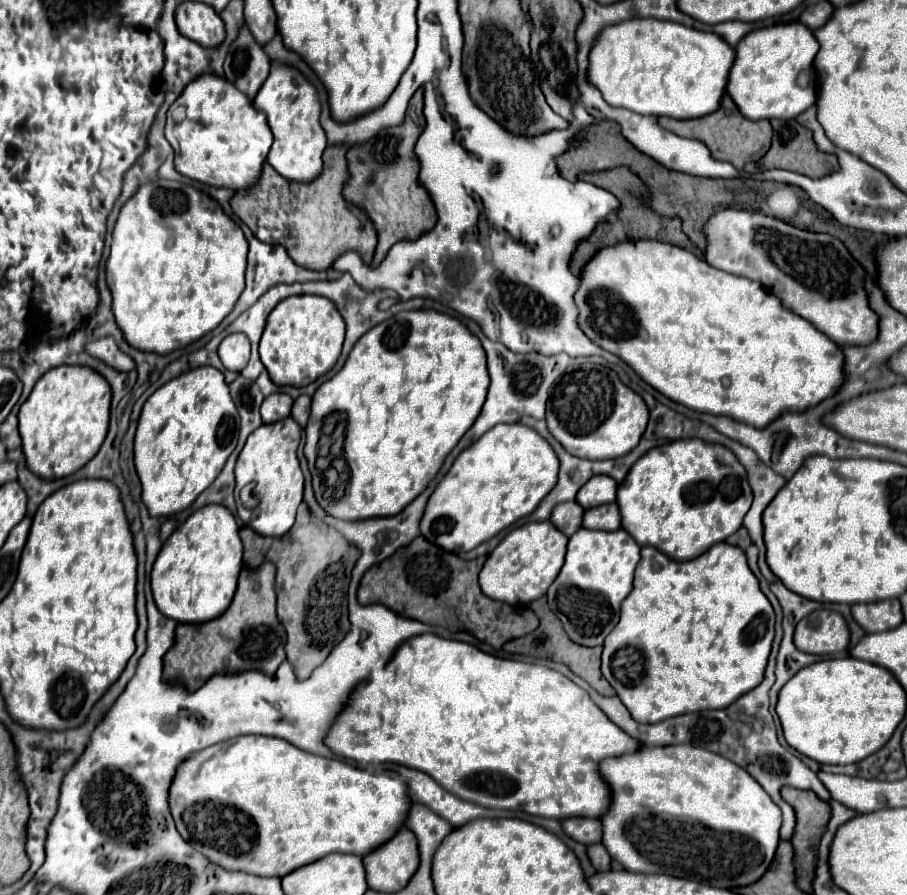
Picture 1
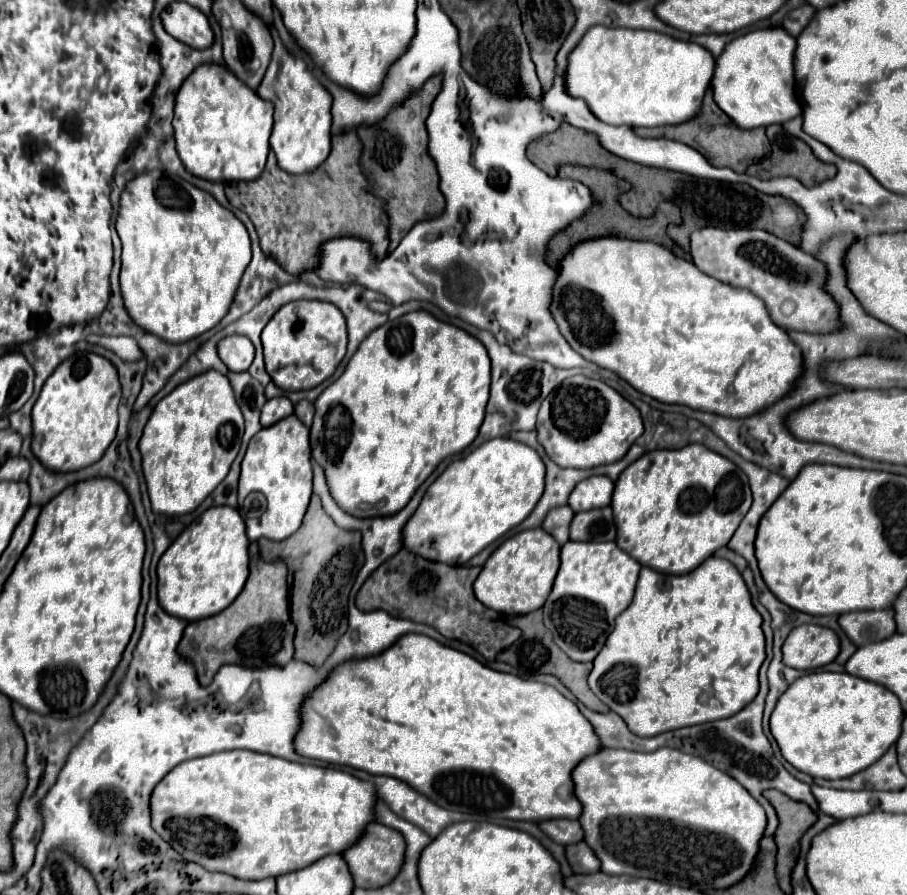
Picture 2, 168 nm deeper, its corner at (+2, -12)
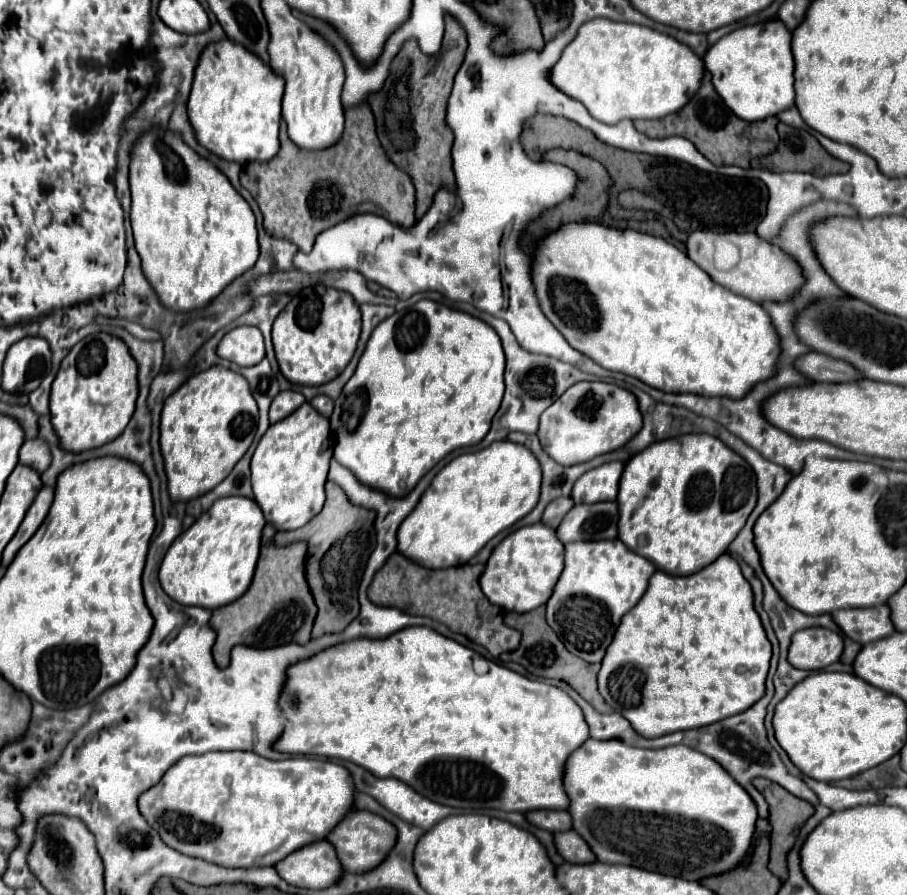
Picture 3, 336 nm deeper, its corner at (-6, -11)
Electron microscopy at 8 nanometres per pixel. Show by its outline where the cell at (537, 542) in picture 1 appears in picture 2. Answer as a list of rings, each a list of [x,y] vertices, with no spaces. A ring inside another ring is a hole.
[[[543,528],[523,530],[507,538],[483,564],[481,574],[475,580],[475,596],[487,608],[499,614],[529,614],[539,610],[553,586],[559,570],[559,550],[561,546]]]

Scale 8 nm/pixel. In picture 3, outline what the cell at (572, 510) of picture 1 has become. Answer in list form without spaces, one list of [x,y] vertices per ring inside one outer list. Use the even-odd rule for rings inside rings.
[[[559,497],[559,499],[551,501],[551,503],[547,505],[543,517],[541,517],[541,523],[557,529],[557,527],[561,525],[561,519],[567,515],[567,511],[571,511],[573,505],[575,505],[575,503],[573,503],[571,497]]]

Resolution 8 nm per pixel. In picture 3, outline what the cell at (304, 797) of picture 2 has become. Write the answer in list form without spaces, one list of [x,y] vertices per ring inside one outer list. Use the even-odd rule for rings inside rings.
[[[215,751],[215,753],[205,753],[205,755],[191,755],[191,757],[183,757],[179,759],[177,765],[173,765],[163,777],[161,781],[147,789],[141,797],[139,797],[139,807],[143,817],[147,819],[147,823],[161,835],[161,839],[177,849],[179,853],[185,853],[189,857],[199,857],[203,861],[209,863],[217,863],[221,867],[273,867],[277,865],[281,859],[285,859],[287,855],[291,855],[293,851],[307,847],[315,841],[323,841],[325,835],[329,835],[329,827],[337,827],[337,819],[341,819],[341,815],[345,815],[345,811],[351,811],[355,805],[355,793],[357,789],[353,787],[353,779],[349,779],[349,771],[345,771],[345,767],[331,763],[331,761],[319,761],[319,759],[283,759],[283,761],[271,761],[265,759],[253,751]]]

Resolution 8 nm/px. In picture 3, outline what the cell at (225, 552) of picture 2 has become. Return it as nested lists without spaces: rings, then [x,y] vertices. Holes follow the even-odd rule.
[[[223,497],[203,513],[187,531],[183,531],[161,563],[161,587],[181,605],[197,605],[217,609],[239,599],[253,581],[259,557],[259,541],[265,519],[253,499]]]

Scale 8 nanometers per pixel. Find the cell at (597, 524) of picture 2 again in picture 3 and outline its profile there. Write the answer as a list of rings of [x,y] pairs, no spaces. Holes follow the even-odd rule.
[[[615,501],[575,505],[559,525],[557,537],[563,543],[617,539],[617,521],[619,509]]]

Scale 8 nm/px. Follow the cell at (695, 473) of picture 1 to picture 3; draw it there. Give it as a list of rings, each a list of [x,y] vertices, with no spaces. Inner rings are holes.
[[[681,435],[653,443],[629,459],[619,483],[619,539],[637,555],[649,559],[669,575],[691,575],[723,555],[743,529],[757,503],[757,485],[751,465],[713,435]]]

